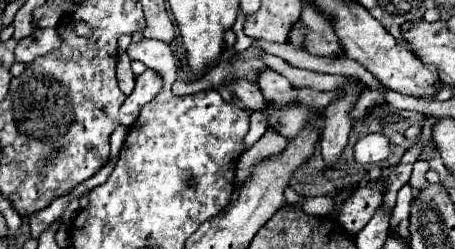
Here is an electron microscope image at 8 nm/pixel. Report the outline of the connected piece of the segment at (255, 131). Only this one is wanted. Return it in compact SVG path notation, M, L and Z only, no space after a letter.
M257 110L251 114L251 128L247 132L247 136L243 138L243 146L245 150L249 150L265 132L267 128L267 118L269 118L269 112L267 110Z

